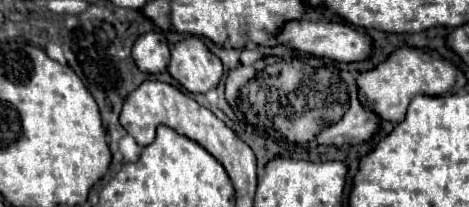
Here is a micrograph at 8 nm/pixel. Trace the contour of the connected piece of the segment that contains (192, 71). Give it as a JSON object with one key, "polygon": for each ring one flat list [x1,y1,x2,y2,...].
{"polygon":[[186,38,172,48,168,72,188,92,206,94,222,78,222,62,200,38]]}

